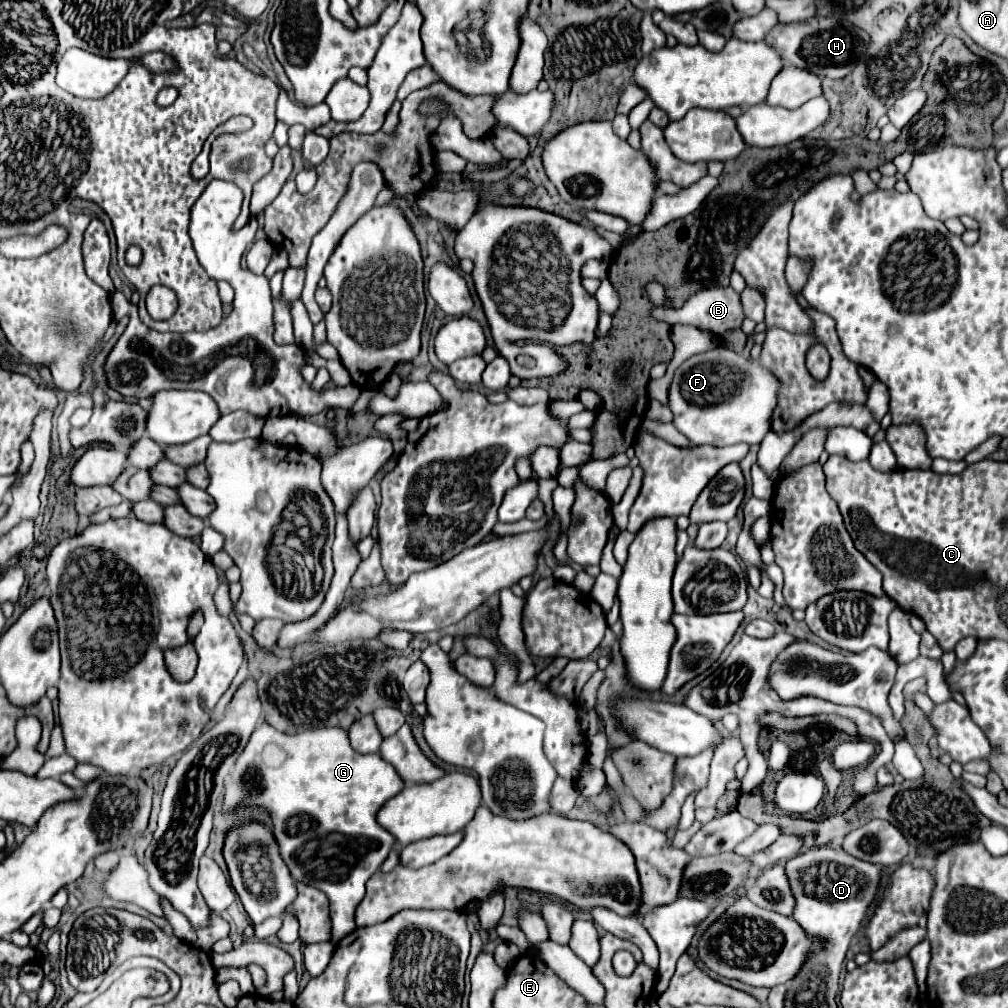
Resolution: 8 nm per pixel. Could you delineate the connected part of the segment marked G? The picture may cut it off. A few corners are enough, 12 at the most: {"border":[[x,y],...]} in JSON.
{"border":[[347,729],[253,731],[227,815],[273,813],[293,879],[331,901],[331,943],[395,837],[405,783]]}

